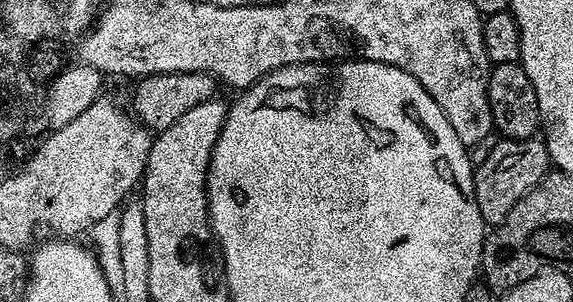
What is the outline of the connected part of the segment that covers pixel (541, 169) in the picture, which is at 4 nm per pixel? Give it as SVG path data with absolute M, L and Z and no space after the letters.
M499 139L487 153L483 162L475 169L475 198L484 222L488 226L500 225L513 211L515 204L538 185L549 172L549 158L546 144L539 139L512 141Z

